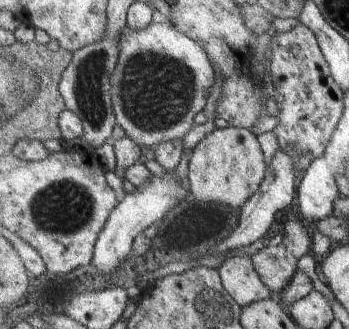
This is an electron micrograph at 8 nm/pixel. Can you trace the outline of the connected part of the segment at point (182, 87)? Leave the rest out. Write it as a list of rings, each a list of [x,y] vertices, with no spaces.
[[[167,20],[159,23],[152,22],[147,28],[141,30],[132,30],[130,27],[125,27],[122,31],[119,39],[119,56],[117,66],[112,74],[112,97],[113,106],[116,114],[116,123],[124,131],[124,137],[133,139],[141,148],[147,147],[154,150],[156,147],[160,147],[162,143],[168,143],[168,141],[180,141],[190,129],[194,127],[194,115],[198,115],[206,107],[208,103],[208,94],[214,85],[214,73],[215,69],[213,63],[210,61],[209,55],[204,51],[204,48],[194,41],[190,36],[179,32],[172,23]]]

